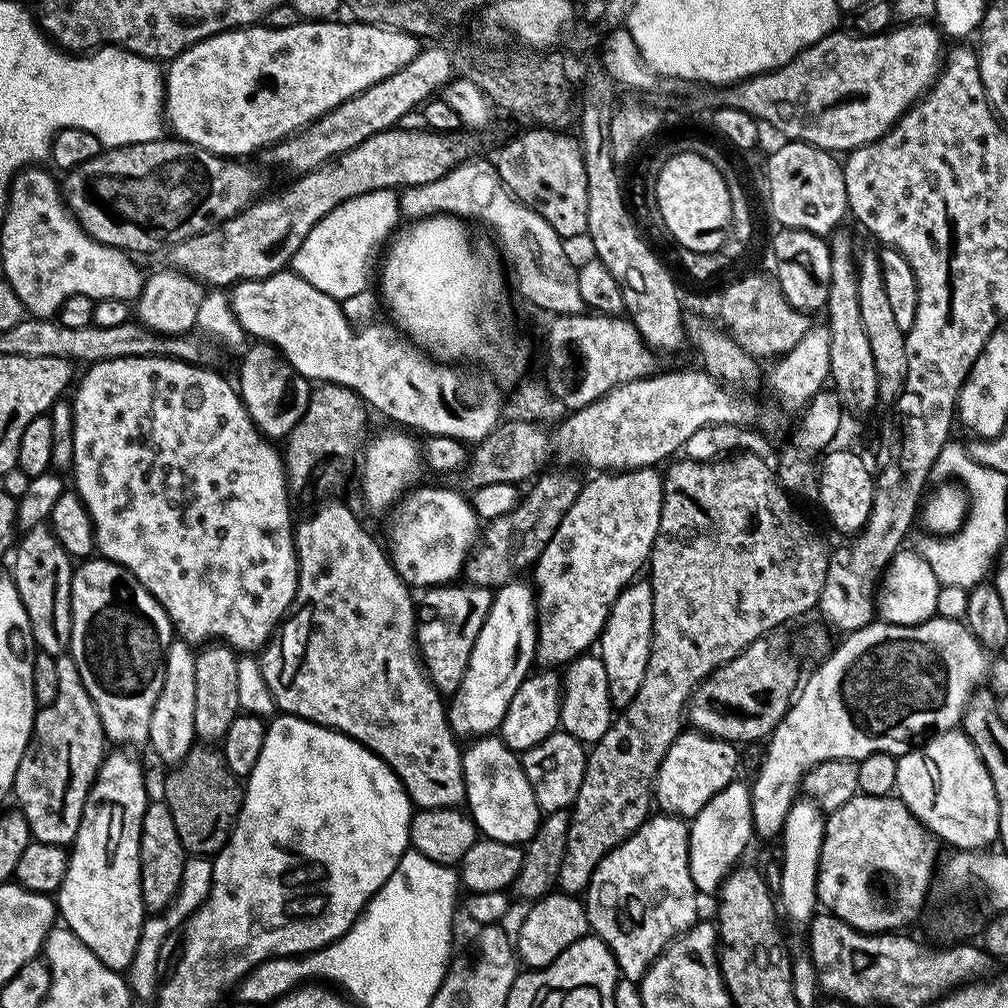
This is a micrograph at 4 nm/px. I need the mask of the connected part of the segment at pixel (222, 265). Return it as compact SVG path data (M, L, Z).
M404 127L370 134L366 142L358 142L349 152L343 152L312 172L303 173L297 179L300 181L285 192L269 200L261 198L223 224L175 245L171 249L171 267L205 286L235 286L241 280L273 276L291 265L293 254L311 228L343 200L383 188L403 190L429 184L469 159L472 144L468 140L456 141L451 135L431 130L411 132Z

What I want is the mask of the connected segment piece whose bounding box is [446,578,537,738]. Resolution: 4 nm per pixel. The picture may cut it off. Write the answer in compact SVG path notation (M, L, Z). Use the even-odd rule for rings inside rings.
M517 578L508 584L503 584L501 588L495 589L492 597L492 605L486 614L486 622L482 622L482 630L478 630L478 638L474 642L474 650L470 650L470 662L468 669L464 671L464 677L460 680L458 690L451 697L450 703L447 705L446 711L448 713L448 725L452 728L452 735L457 738L479 738L482 736L493 735L499 729L501 722L506 718L506 710L510 706L510 698L514 698L518 694L518 686L522 686L522 682L533 671L532 664L536 660L536 593L531 583L523 584L523 579Z

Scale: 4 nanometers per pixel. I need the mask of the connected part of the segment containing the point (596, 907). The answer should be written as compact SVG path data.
M652 814L644 825L618 847L612 848L594 870L582 901L588 912L588 926L594 935L614 954L619 975L632 982L639 982L654 961L676 937L687 932L697 923L696 899L698 893L694 878L690 878L690 854L688 853L689 825L679 816Z

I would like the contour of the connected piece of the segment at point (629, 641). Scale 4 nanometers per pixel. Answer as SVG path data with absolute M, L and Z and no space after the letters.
M640 578L620 591L614 606L608 611L598 641L598 655L602 666L606 666L606 682L610 698L617 709L622 710L632 701L634 694L638 694L642 686L642 678L646 678L646 662L650 662L653 622L652 585L647 579Z

